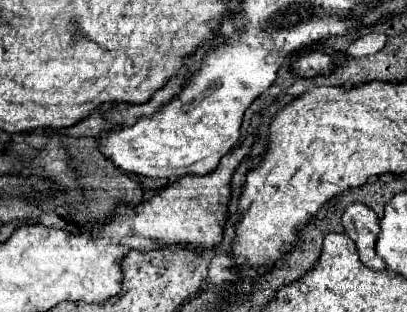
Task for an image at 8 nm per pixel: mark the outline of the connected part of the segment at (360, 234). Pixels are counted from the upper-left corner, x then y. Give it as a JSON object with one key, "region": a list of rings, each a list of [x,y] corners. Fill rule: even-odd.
{"region":[[[350,204],[342,216],[346,234],[356,242],[360,260],[370,270],[386,270],[386,262],[376,254],[376,236],[380,232],[378,216],[366,204]]]}

